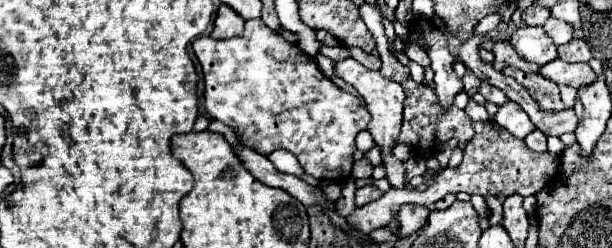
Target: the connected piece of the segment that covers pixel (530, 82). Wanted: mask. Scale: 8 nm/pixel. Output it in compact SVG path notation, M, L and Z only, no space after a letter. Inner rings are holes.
M506 66L502 74L512 76L516 82L520 82L530 96L540 104L542 110L564 110L564 104L560 102L560 90L556 82L550 82L548 78L542 78L540 74L526 74L518 68Z

